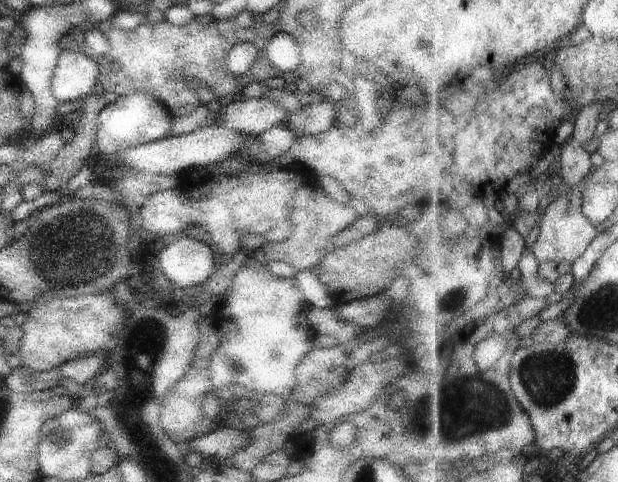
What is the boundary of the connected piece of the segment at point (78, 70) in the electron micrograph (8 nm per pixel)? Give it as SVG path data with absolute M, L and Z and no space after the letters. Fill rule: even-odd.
M64 49L58 57L50 87L59 103L72 103L92 93L100 74L100 66L88 54Z

